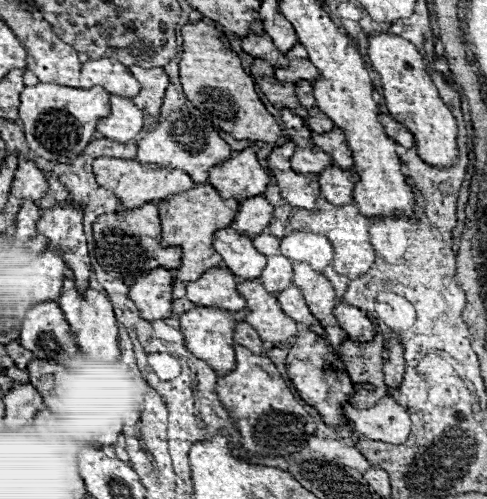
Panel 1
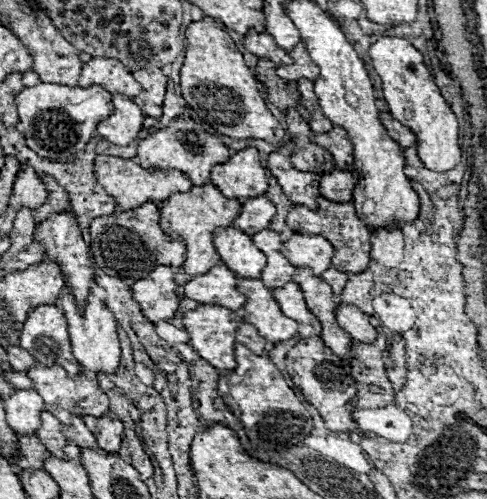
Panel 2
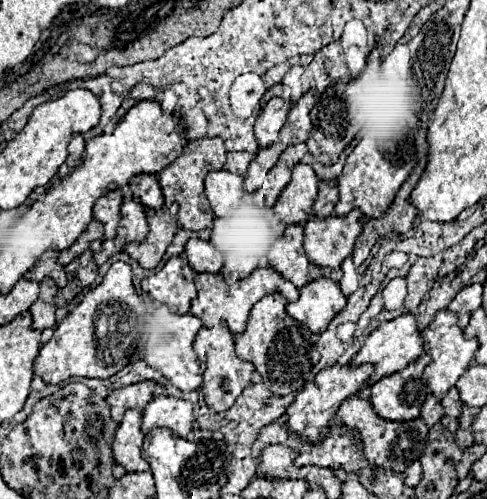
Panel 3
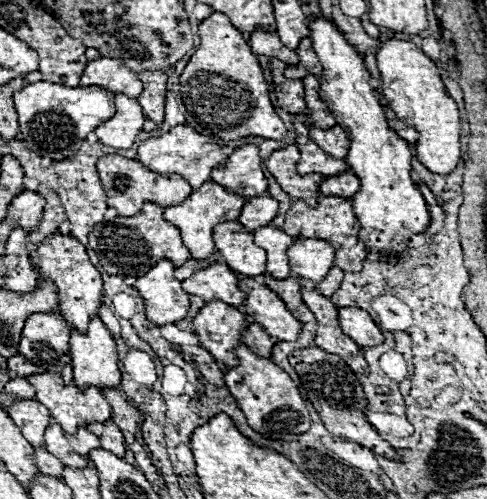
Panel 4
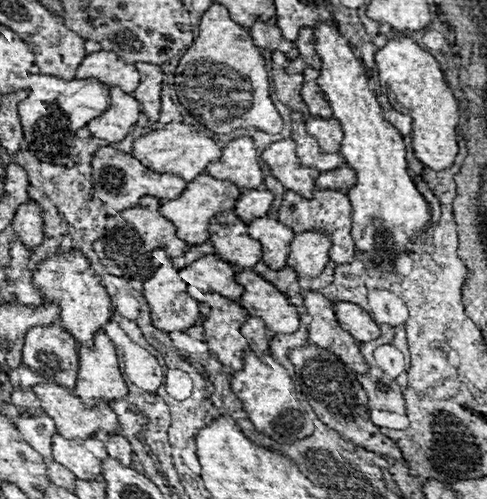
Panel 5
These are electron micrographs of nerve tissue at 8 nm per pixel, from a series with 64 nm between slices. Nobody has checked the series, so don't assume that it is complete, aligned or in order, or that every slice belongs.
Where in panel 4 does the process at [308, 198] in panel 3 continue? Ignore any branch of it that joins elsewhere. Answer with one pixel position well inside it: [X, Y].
[263, 307]

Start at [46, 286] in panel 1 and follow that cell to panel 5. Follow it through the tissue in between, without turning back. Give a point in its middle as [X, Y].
[4, 336]

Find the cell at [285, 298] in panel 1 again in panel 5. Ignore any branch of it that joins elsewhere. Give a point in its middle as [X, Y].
[286, 281]

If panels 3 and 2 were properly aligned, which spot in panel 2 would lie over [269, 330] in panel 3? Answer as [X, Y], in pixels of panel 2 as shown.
[154, 240]

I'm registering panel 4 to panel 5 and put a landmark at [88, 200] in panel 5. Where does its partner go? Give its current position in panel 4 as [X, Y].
[83, 194]

